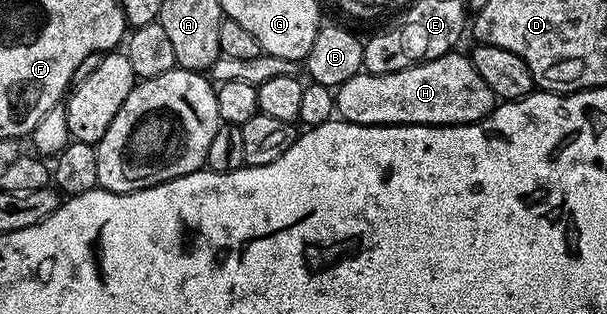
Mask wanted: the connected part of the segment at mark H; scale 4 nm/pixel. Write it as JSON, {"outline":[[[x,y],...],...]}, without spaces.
{"outline":[[[449,53],[398,73],[350,77],[335,88],[336,115],[345,123],[369,125],[459,125],[479,123],[497,106],[496,94],[482,81],[467,54]]]}

